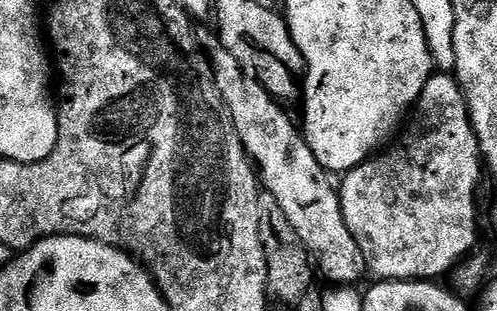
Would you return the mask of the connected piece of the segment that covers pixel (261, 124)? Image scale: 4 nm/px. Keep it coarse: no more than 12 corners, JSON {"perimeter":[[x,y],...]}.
{"perimeter":[[198,36],[263,191],[332,286],[365,279],[340,194],[303,131]]}

